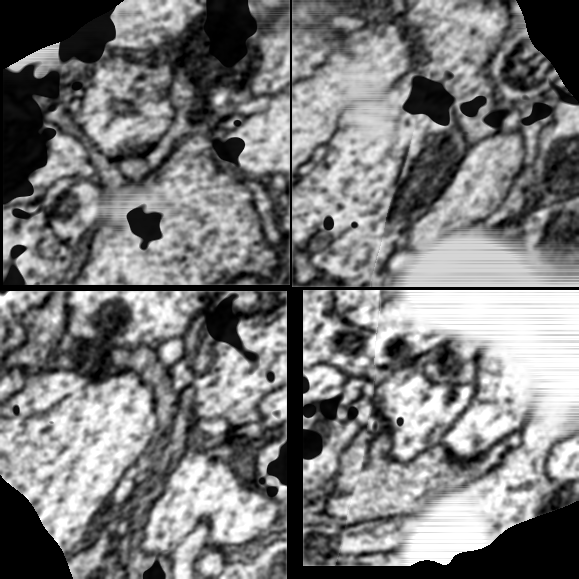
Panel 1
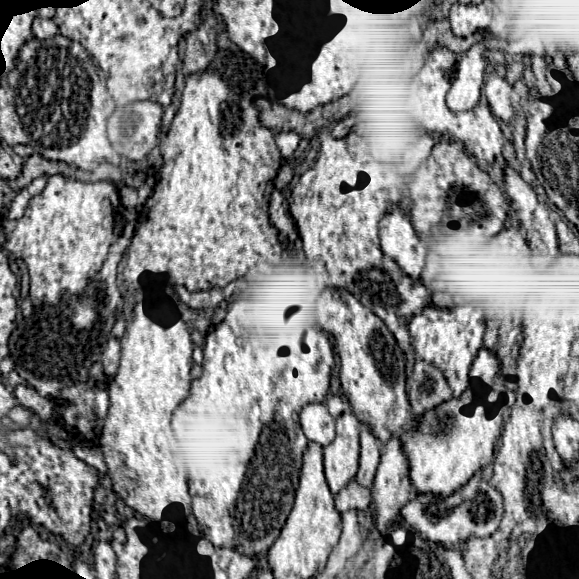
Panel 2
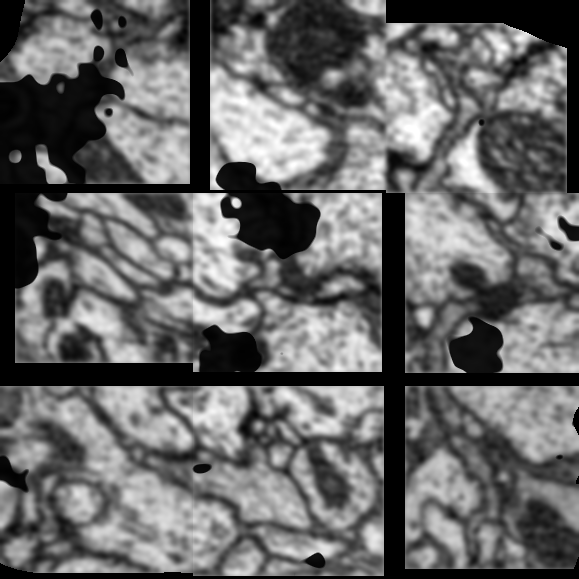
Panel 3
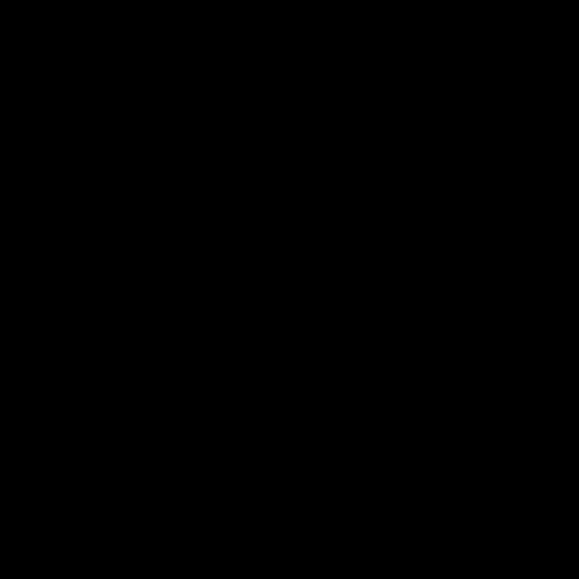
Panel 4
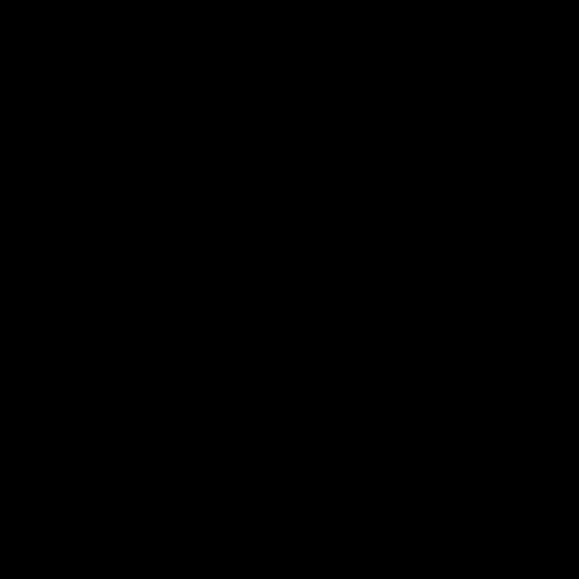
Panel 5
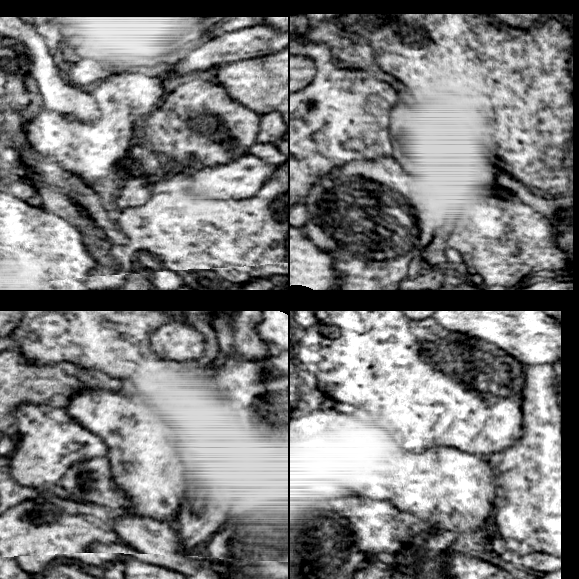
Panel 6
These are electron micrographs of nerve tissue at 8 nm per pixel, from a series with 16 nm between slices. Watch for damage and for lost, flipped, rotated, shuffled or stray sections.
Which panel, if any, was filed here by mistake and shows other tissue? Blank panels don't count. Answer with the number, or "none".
none

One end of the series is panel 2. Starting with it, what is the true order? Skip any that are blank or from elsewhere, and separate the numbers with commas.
2, 3, 6, 1

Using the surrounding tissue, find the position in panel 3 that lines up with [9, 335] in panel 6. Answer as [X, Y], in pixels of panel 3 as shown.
[241, 538]

